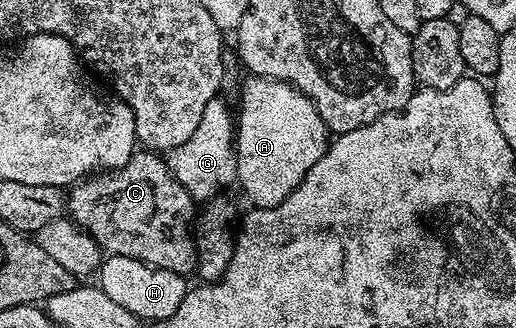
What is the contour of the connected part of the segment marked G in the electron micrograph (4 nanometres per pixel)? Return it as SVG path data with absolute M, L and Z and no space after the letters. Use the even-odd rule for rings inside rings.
M217 95L206 103L202 111L202 120L198 123L194 135L182 143L182 147L169 149L166 154L168 169L186 187L193 202L203 203L212 200L228 184L237 180L236 175L236 138L234 136L234 113L228 110L223 96Z

